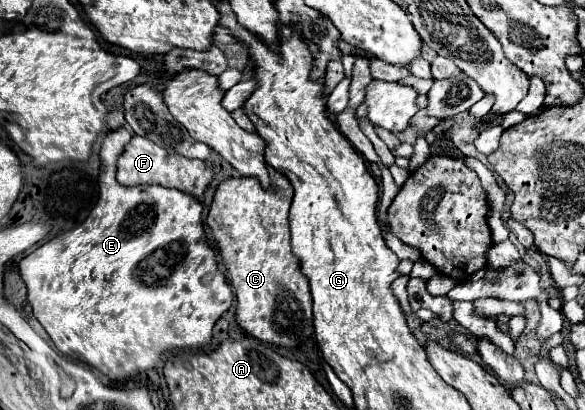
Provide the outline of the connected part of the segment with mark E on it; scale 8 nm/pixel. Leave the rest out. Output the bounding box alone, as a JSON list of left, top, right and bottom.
[19,129,231,381]

